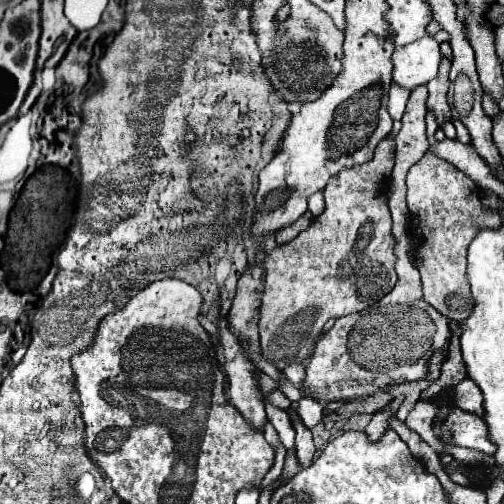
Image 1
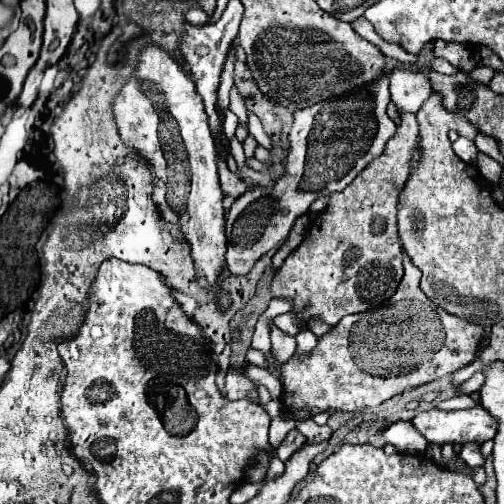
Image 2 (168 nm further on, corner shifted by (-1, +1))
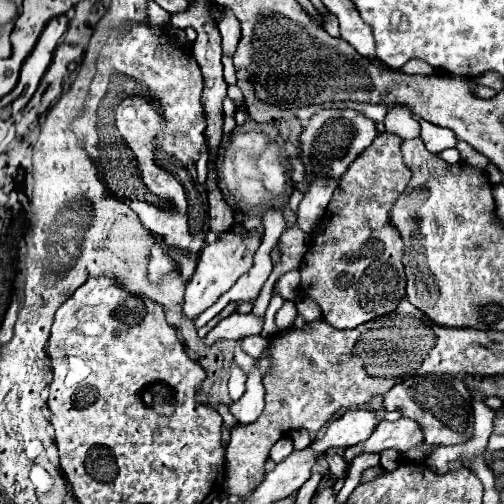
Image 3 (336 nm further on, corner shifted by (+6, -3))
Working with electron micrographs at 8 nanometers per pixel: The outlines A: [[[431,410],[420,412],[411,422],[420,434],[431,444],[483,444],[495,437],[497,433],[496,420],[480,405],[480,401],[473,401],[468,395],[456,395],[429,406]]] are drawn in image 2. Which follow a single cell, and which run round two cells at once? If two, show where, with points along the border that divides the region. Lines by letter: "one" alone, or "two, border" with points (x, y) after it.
A: two, border (431, 405), (445, 410), (479, 405)

